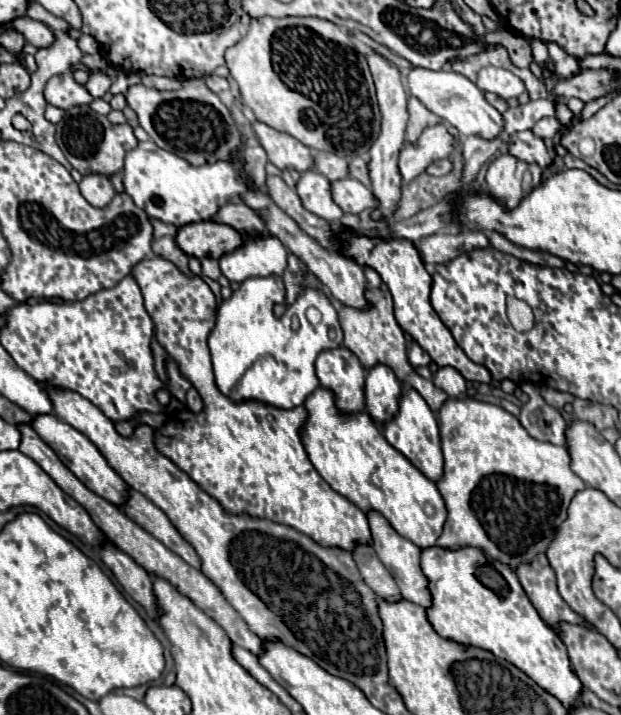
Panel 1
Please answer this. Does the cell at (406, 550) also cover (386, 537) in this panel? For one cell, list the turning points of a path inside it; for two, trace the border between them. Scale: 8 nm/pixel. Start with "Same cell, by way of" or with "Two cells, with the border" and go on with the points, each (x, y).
Same cell, by way of (404, 555)

